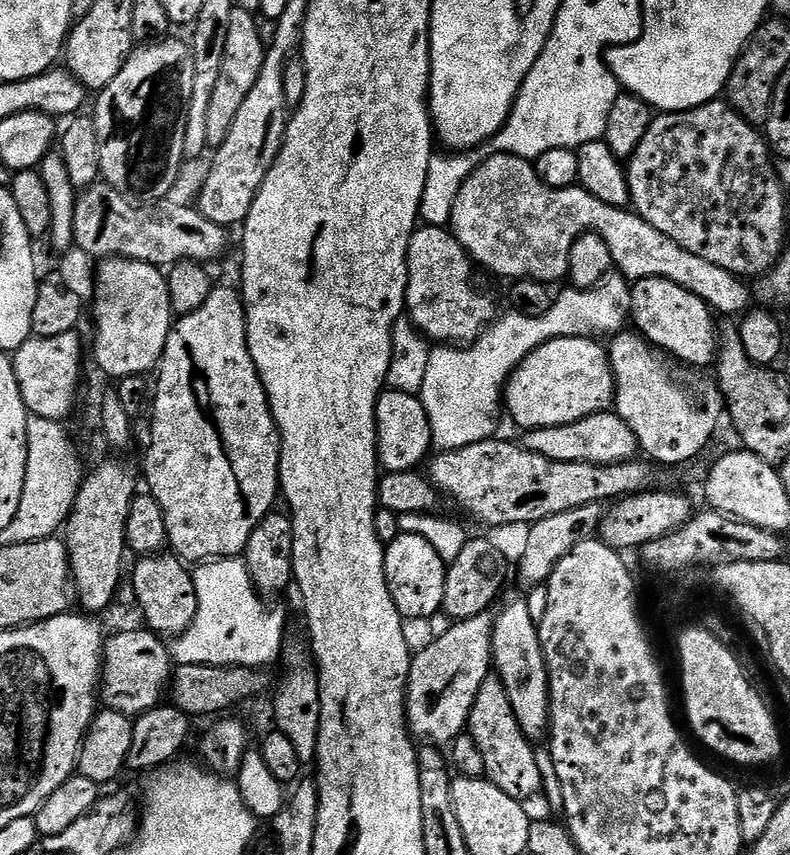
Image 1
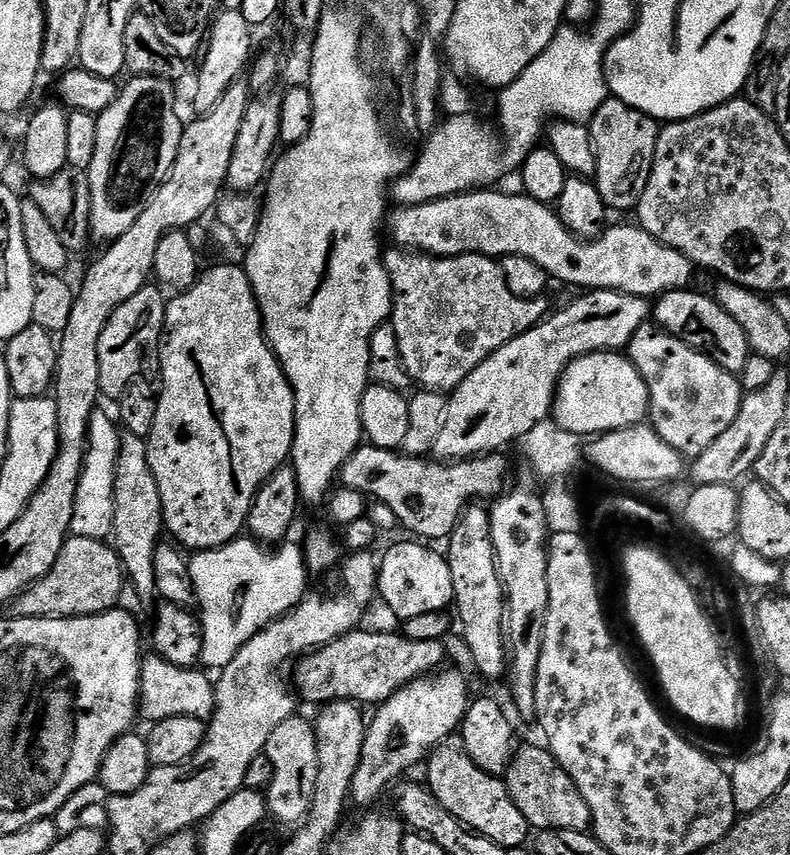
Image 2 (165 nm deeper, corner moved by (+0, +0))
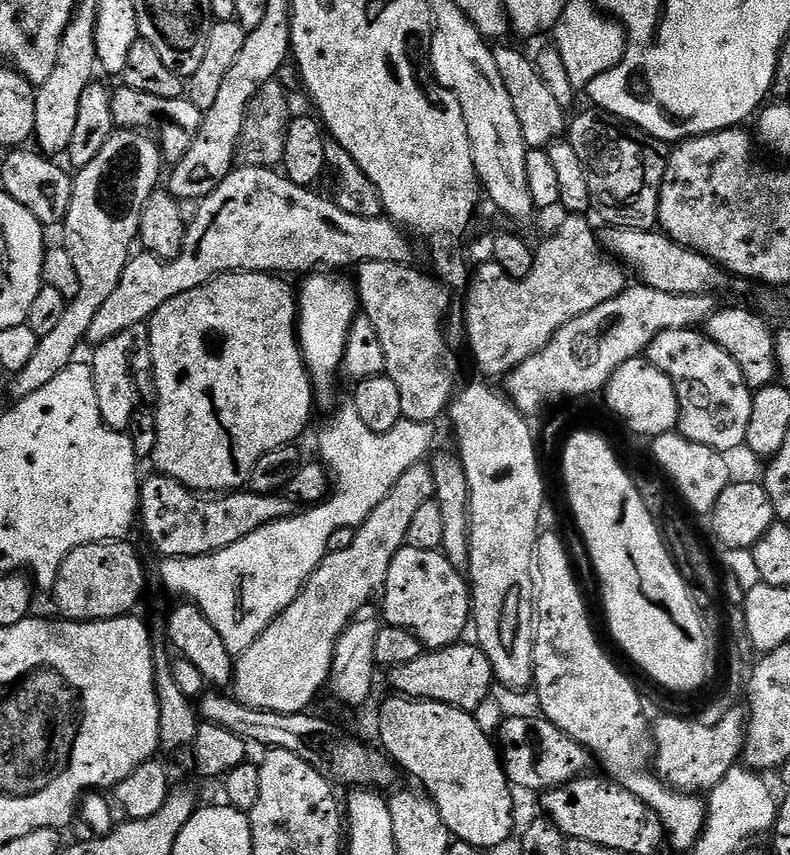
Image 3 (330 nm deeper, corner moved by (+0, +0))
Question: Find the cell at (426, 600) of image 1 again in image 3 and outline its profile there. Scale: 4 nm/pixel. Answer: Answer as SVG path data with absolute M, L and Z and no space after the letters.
M400 548L390 562L382 595L383 623L412 633L425 649L435 650L457 643L463 637L460 635L464 627L469 627L472 611L470 585L461 569L444 557L443 551Z

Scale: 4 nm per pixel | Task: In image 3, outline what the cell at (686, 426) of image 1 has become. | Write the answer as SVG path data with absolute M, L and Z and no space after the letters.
M696 328L662 330L662 334L650 342L646 358L674 382L680 407L678 431L681 436L725 454L745 447L753 389L748 387L738 362L734 362L732 355L722 350L718 342L711 340L707 331Z

